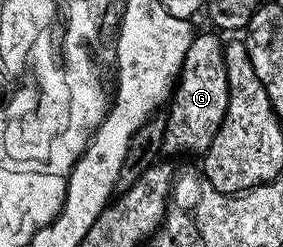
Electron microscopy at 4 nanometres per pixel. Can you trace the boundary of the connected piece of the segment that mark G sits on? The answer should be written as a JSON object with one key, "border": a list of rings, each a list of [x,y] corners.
{"border":[[[193,34],[190,49],[186,49],[184,68],[174,84],[170,106],[166,111],[166,129],[163,154],[203,156],[210,149],[228,104],[228,77],[221,36]]]}

